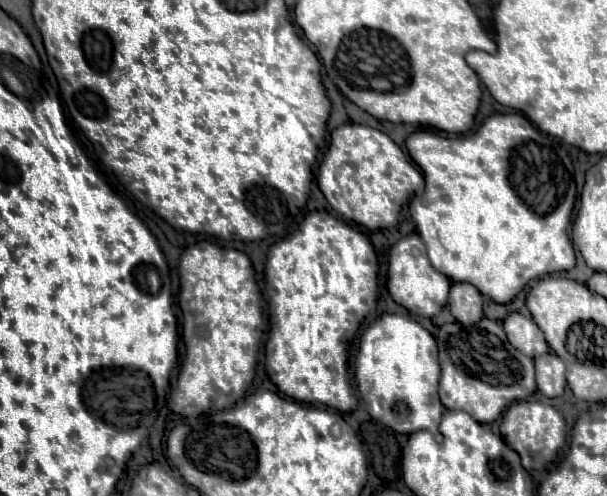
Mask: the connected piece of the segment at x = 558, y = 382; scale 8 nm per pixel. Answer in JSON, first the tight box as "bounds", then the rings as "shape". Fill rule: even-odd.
{"bounds":[534,353,566,397],"shape":[[[546,353],[534,359],[536,363],[536,383],[538,391],[546,397],[560,397],[566,387],[564,361],[556,353]]]}

